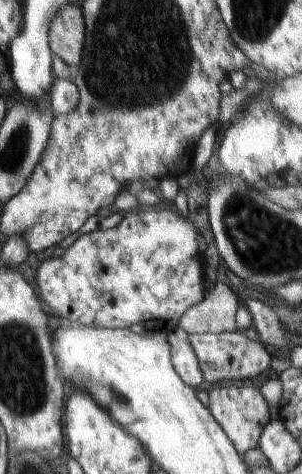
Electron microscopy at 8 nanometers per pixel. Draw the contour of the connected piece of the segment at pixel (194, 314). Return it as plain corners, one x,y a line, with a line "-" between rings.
216,282
215,288
197,305
187,309
179,327
190,335
237,332
235,315
242,302
225,283

